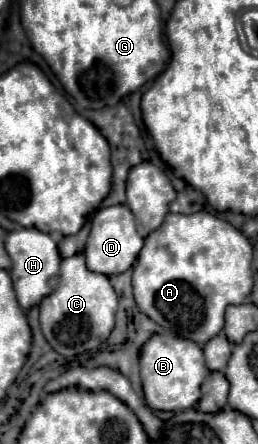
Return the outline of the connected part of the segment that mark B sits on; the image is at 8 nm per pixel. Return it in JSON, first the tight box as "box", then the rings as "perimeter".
{"box":[141,334,209,410],"perimeter":[[[153,334],[141,348],[141,382],[149,408],[187,410],[201,398],[201,382],[209,374],[197,342],[173,334]]]}

